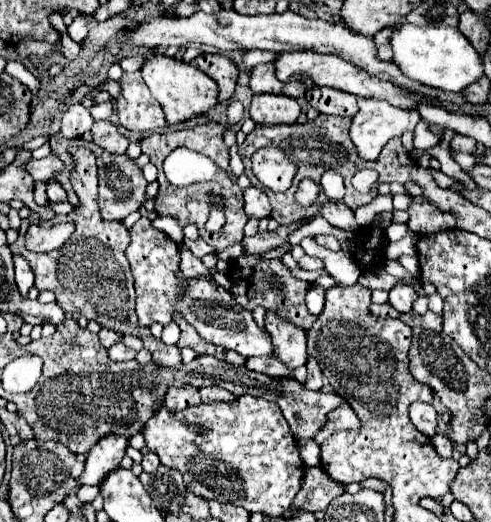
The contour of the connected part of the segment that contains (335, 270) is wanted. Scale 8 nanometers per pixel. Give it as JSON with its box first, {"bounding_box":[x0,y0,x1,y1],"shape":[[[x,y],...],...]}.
{"bounding_box":[301,238,361,284],"shape":[[[305,238],[301,242],[305,254],[309,256],[317,256],[321,258],[325,264],[323,268],[329,272],[329,276],[337,282],[337,284],[355,284],[357,278],[361,276],[361,268],[357,266],[357,262],[353,260],[351,254],[347,252],[331,252],[323,246],[319,246],[313,238]]]}

